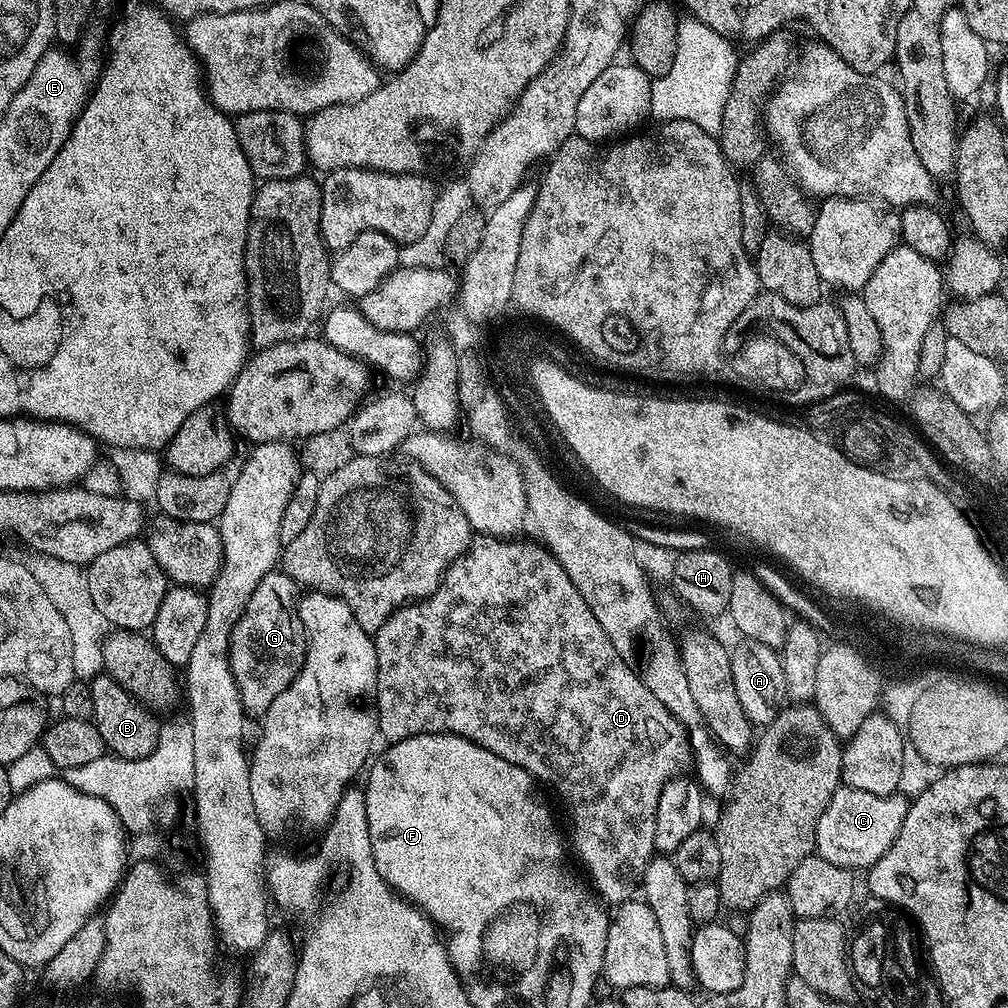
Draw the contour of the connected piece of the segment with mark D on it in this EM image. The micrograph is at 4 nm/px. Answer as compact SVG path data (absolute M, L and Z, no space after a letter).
M480 536L473 539L469 549L460 556L448 568L444 574L443 580L440 581L439 587L431 596L417 600L405 607L397 609L393 612L392 617L385 622L374 634L376 641L376 653L378 654L378 674L376 675L376 727L381 737L385 736L385 741L395 742L405 740L411 736L418 734L438 734L439 732L448 732L452 736L464 736L470 742L474 742L478 746L482 746L486 750L490 750L490 754L498 754L498 758L506 758L506 762L514 762L514 766L522 766L522 770L526 770L531 774L533 780L541 785L549 784L558 795L564 799L564 808L568 811L568 820L572 823L572 844L570 840L570 848L576 851L576 856L580 859L582 867L588 871L588 876L592 879L591 887L594 889L595 895L599 897L605 905L619 906L625 904L627 900L633 899L637 895L638 889L643 882L643 875L646 874L647 864L650 863L657 851L655 846L655 814L658 813L659 795L662 794L663 787L677 774L683 773L684 767L692 764L692 747L688 744L688 734L684 731L679 722L677 722L670 710L666 710L666 706L662 706L662 702L658 702L658 698L654 698L654 694L650 694L650 690L646 690L646 686L638 678L638 674L629 664L625 662L618 654L618 650L614 650L614 646L610 642L610 638L606 634L606 630L602 630L602 626L598 622L598 618L594 618L594 614L590 610L590 606L586 602L586 598L582 598L582 594L578 590L578 586L574 586L574 582L566 574L566 570L559 564L555 557L545 547L537 544L518 544L518 540L514 538L497 538L494 536Z

